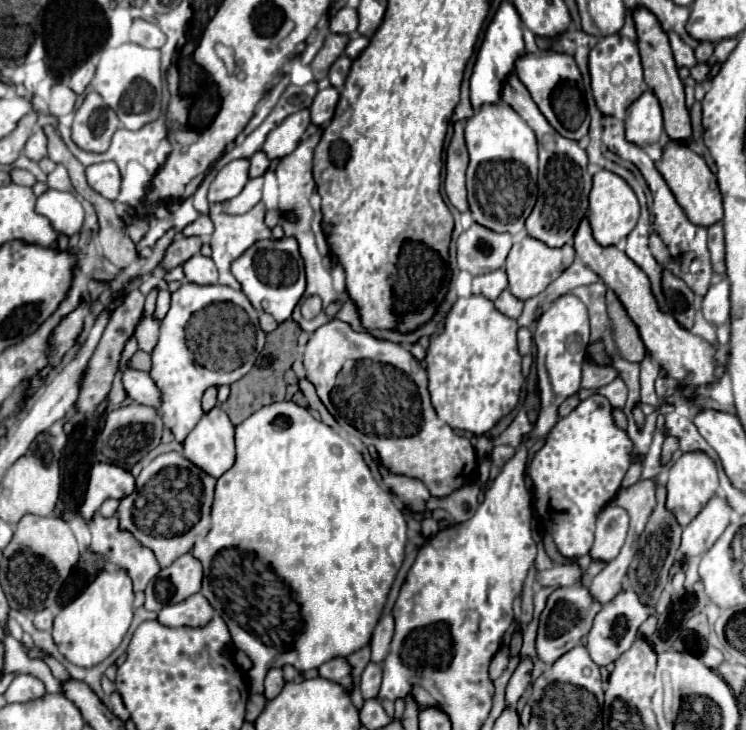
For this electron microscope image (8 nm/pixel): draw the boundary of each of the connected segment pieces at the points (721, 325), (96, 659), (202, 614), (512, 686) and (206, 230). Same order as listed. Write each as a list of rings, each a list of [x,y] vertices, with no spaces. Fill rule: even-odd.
[[[718,279],[710,285],[702,301],[704,319],[716,327],[716,339],[720,345],[730,341],[730,285],[726,279]]]
[[[122,569],[100,571],[96,581],[90,583],[76,601],[66,605],[56,615],[52,637],[58,651],[78,667],[94,667],[104,659],[108,659],[112,651],[122,643],[132,623],[132,613],[134,613],[132,601],[134,601],[134,591],[130,585],[130,577],[126,577]]]
[[[196,593],[178,605],[166,605],[166,609],[158,613],[158,621],[164,627],[204,627],[212,615],[212,605],[206,601],[206,597]]]
[[[524,657],[520,661],[520,665],[516,667],[516,671],[514,671],[514,675],[506,687],[508,705],[516,705],[516,701],[522,697],[522,693],[530,685],[530,673],[532,673],[532,661],[528,657]]]
[[[198,215],[196,221],[192,221],[190,225],[186,225],[186,227],[182,229],[182,235],[184,235],[184,237],[192,237],[192,235],[208,237],[208,235],[212,235],[212,231],[214,231],[214,225],[212,225],[210,217],[208,217],[208,215]]]

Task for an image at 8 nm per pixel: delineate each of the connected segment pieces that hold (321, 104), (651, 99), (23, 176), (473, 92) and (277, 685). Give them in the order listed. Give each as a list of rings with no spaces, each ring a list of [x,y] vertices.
[[[328,87],[328,89],[322,89],[318,91],[318,95],[314,97],[314,103],[310,107],[310,115],[312,115],[312,123],[316,125],[324,125],[332,119],[334,115],[334,109],[336,109],[336,103],[338,103],[338,89],[334,87]]]
[[[646,89],[626,109],[626,139],[642,145],[656,143],[662,133],[662,109],[658,97]]]
[[[12,169],[12,181],[18,183],[18,185],[26,185],[26,187],[32,187],[36,183],[36,177],[28,171],[22,171],[22,169]]]
[[[510,1],[500,3],[498,11],[494,13],[492,21],[486,27],[482,45],[476,55],[476,63],[470,77],[470,99],[474,109],[478,109],[484,103],[498,103],[500,101],[500,89],[502,81],[506,81],[508,73],[514,69],[514,61],[524,53],[524,41],[522,41],[522,29],[520,29],[520,15],[516,13],[514,5]]]
[[[270,669],[270,673],[266,675],[264,681],[264,697],[270,701],[274,697],[278,697],[278,693],[284,687],[284,679],[282,679],[282,669]]]

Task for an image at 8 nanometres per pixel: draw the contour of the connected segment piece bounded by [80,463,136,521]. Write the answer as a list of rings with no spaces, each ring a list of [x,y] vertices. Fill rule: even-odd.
[[[96,463],[90,473],[90,483],[84,495],[84,503],[80,507],[80,515],[90,521],[90,517],[98,511],[102,501],[106,499],[122,499],[136,489],[136,481],[130,471],[112,465],[112,463]]]

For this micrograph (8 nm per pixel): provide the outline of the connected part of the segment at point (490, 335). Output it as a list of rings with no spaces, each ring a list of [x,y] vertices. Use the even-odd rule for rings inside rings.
[[[472,295],[458,299],[446,319],[442,335],[430,337],[426,351],[428,389],[438,417],[452,429],[484,435],[516,407],[524,383],[516,331],[516,321],[502,315],[490,299]]]

